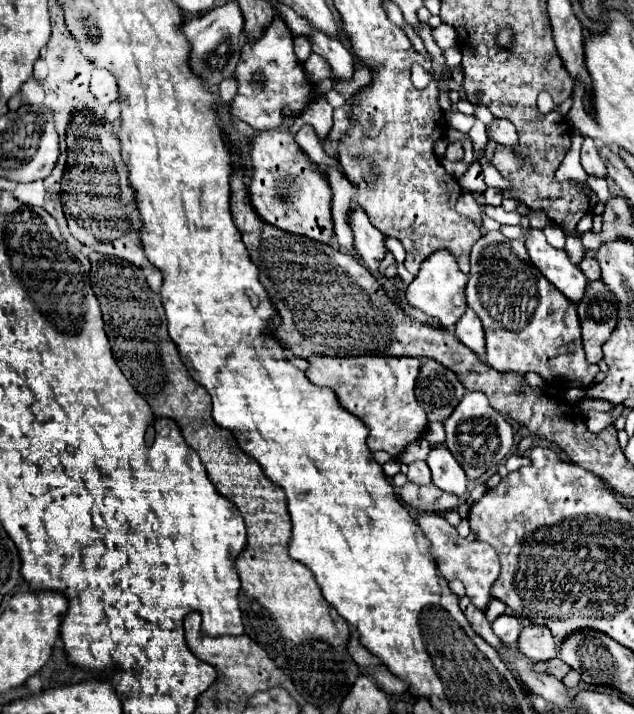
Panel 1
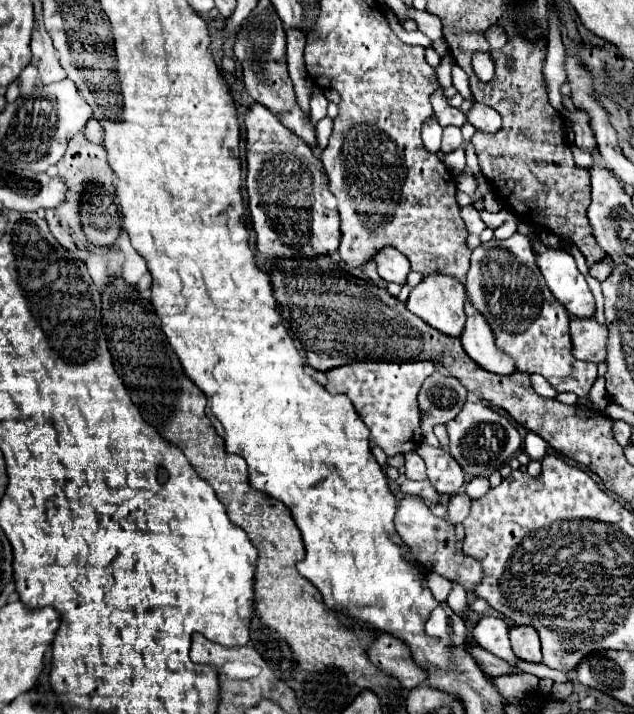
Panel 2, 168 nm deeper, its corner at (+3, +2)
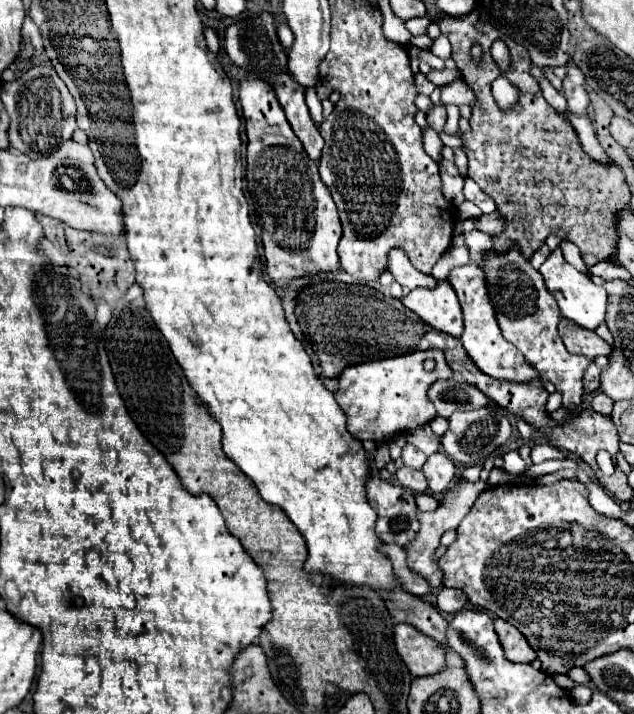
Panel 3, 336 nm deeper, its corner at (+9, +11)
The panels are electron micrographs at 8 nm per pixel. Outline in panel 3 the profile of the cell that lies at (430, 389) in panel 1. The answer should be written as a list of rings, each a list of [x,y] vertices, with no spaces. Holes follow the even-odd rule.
[[[439,380],[429,388],[429,400],[435,404],[441,418],[449,418],[457,410],[489,406],[489,398],[471,384],[459,384],[455,380]]]

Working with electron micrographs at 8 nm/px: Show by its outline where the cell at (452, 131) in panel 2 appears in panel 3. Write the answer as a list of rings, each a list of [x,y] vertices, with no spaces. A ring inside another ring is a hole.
[[[433,104],[433,108],[427,112],[427,124],[435,130],[435,132],[443,132],[445,126],[445,106],[443,104]]]

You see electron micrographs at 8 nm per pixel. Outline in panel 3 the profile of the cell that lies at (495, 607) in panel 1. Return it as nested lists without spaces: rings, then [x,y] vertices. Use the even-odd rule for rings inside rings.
[[[441,588],[437,594],[437,608],[447,614],[455,614],[467,608],[467,596],[457,588]]]

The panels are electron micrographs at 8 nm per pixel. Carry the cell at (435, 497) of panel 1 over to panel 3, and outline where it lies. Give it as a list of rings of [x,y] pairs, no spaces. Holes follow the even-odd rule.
[[[399,468],[397,470],[397,478],[399,478],[399,484],[403,488],[409,488],[411,492],[415,494],[421,494],[421,492],[427,492],[427,480],[423,476],[421,470],[415,470],[415,468]]]

